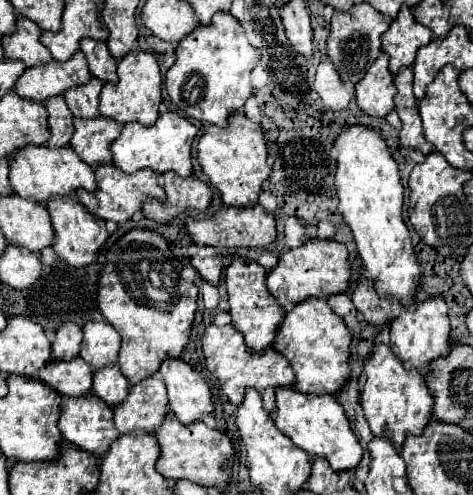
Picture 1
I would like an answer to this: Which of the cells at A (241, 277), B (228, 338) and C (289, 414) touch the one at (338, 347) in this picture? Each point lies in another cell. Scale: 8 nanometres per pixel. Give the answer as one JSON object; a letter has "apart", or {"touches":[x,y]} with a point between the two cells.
{"A":{"touches":[279,328]},"B":{"touches":[287,361]},"C":{"touches":[312,393]}}

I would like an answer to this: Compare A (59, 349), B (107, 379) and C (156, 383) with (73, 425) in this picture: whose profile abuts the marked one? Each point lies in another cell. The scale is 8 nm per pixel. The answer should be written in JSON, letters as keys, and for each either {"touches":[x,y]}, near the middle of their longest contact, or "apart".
{"A":"apart","B":{"touches":[102,401]},"C":{"touches":[114,423]}}

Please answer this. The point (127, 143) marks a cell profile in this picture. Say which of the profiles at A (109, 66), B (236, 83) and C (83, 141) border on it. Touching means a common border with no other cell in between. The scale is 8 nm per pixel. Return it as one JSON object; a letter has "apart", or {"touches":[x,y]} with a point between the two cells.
{"A":"apart","B":{"touches":[185,116]},"C":{"touches":[112,143]}}

